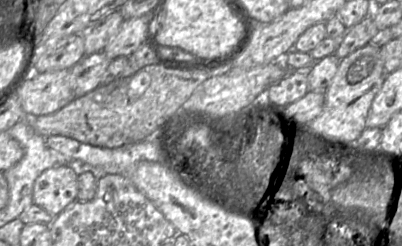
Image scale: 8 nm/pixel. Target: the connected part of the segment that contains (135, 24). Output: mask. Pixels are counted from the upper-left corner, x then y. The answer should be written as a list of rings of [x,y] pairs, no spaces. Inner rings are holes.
[[[146,16],[123,21],[117,34],[103,49],[111,60],[119,56],[129,57],[146,42]]]

